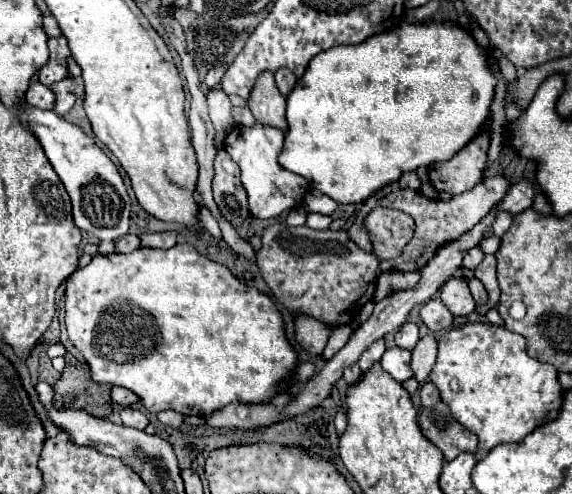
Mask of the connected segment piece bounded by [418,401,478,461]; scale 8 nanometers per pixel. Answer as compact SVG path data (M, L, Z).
M438 401L432 409L420 407L418 425L424 437L444 453L446 461L456 459L462 451L476 453L478 437L452 417L450 407L444 401Z

